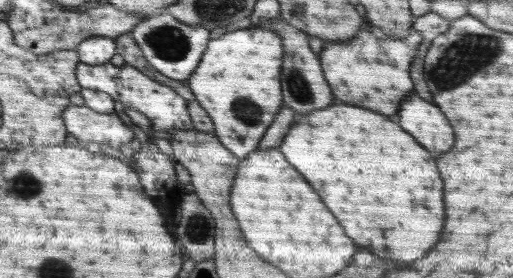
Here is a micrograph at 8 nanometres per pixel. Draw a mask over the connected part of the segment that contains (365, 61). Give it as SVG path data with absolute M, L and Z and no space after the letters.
M363 28L362 33L357 33L350 41L326 42L319 55L322 69L326 69L326 81L330 81L330 89L334 89L334 97L350 105L378 109L378 113L396 119L400 103L414 92L410 65L422 41L423 37L416 30L406 38L386 36L386 39L377 39L370 29Z

